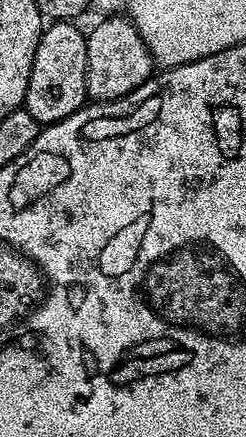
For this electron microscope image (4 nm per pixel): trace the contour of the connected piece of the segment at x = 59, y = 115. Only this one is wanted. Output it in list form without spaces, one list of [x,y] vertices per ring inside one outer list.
[[[75,22],[48,23],[39,39],[37,54],[33,54],[33,70],[29,74],[29,86],[23,102],[27,112],[37,118],[40,126],[61,122],[88,103],[85,82],[87,37],[79,26]]]

